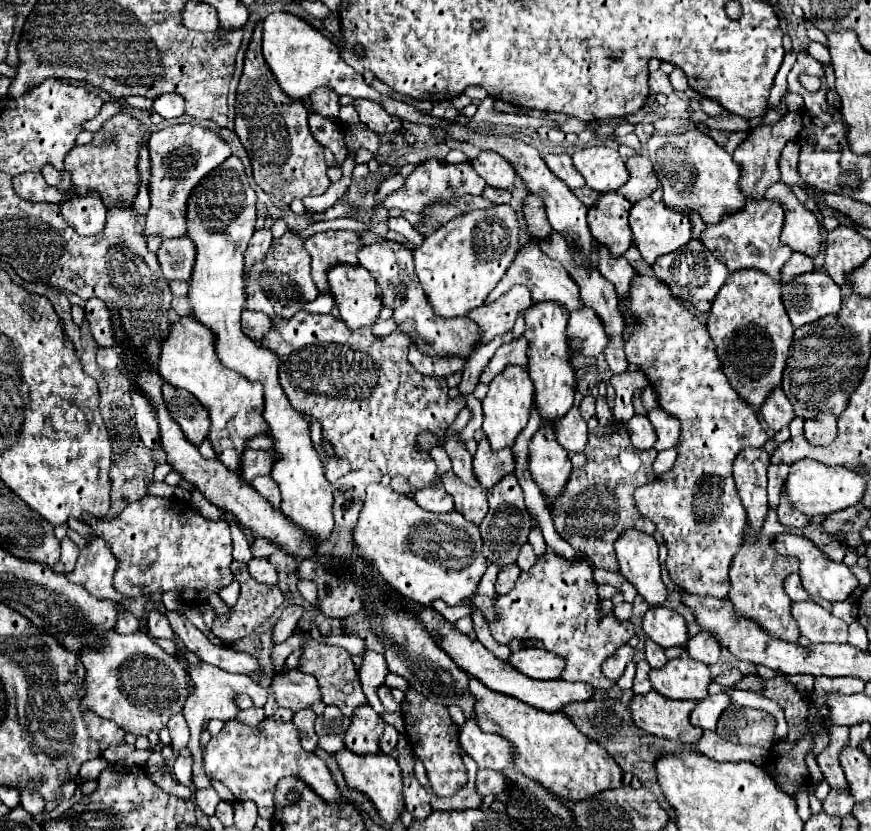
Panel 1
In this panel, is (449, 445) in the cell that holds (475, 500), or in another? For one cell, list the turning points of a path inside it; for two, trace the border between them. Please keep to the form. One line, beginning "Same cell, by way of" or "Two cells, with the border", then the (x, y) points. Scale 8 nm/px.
Two cells, with the border (452, 470), (464, 484), (473, 487), (476, 487), (478, 484)

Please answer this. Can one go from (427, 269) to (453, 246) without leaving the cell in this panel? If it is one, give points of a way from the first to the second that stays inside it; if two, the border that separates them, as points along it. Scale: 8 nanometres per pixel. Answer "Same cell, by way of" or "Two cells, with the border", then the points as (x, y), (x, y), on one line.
Same cell, by way of (440, 254)

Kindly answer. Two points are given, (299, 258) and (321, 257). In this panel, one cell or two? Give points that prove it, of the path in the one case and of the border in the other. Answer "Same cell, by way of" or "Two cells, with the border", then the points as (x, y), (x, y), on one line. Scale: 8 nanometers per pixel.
Two cells, with the border (305, 240), (304, 246), (311, 256), (311, 277), (321, 293)

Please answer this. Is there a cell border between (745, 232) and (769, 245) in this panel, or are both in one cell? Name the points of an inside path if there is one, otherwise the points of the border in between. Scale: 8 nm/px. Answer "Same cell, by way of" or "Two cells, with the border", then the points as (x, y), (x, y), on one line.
Same cell, by way of (756, 238)

